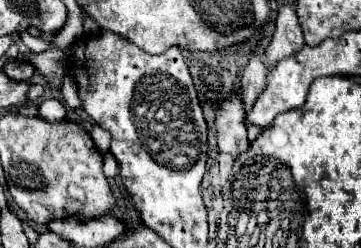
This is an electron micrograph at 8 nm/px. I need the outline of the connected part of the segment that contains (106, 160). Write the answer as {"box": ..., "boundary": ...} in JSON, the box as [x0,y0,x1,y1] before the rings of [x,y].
{"box":[103,152,118,178],"boundary":[[[110,152],[103,154],[103,171],[107,178],[113,178],[118,172],[118,162]]]}

